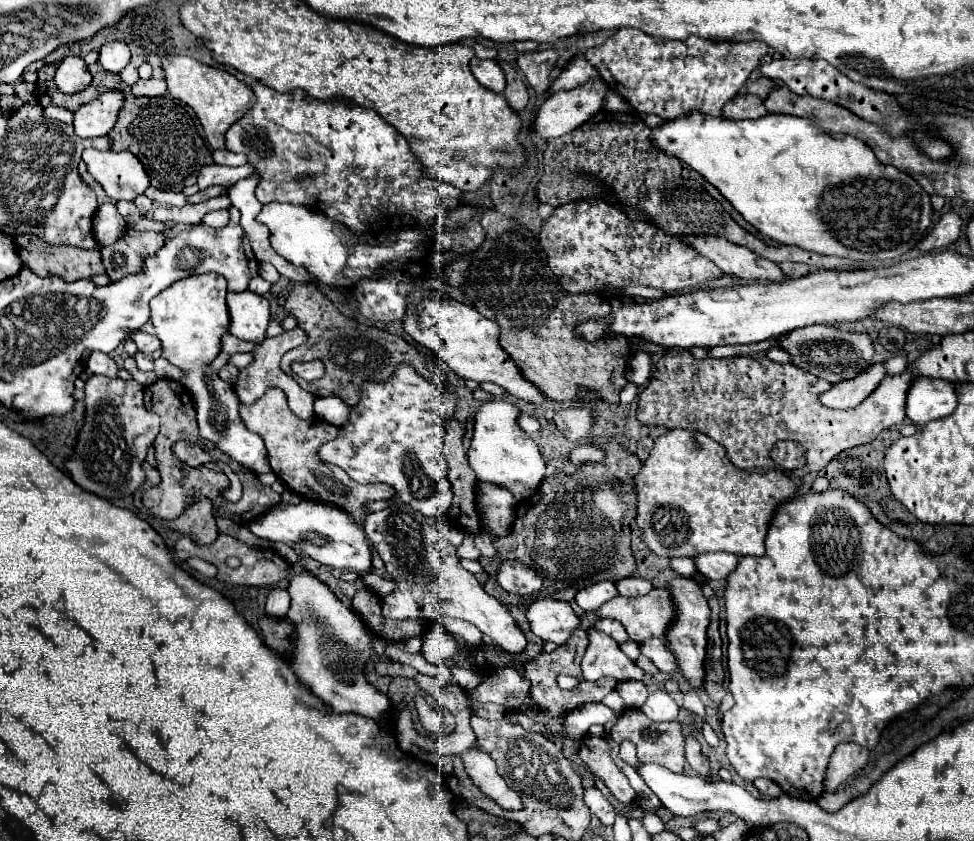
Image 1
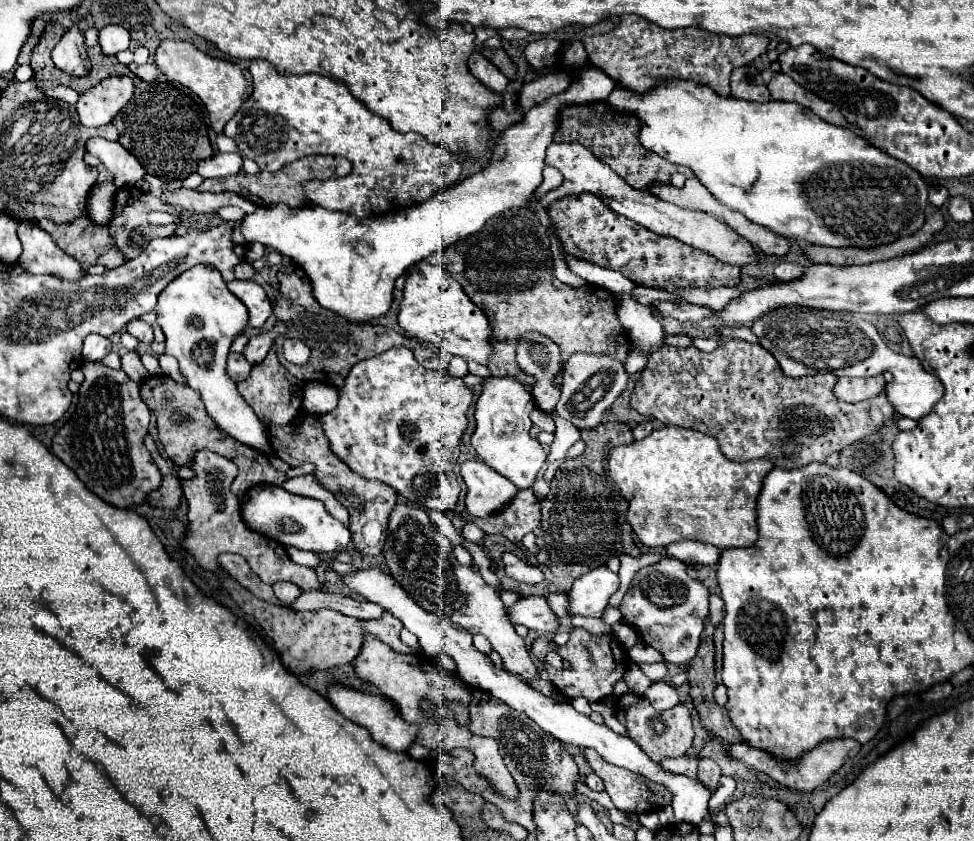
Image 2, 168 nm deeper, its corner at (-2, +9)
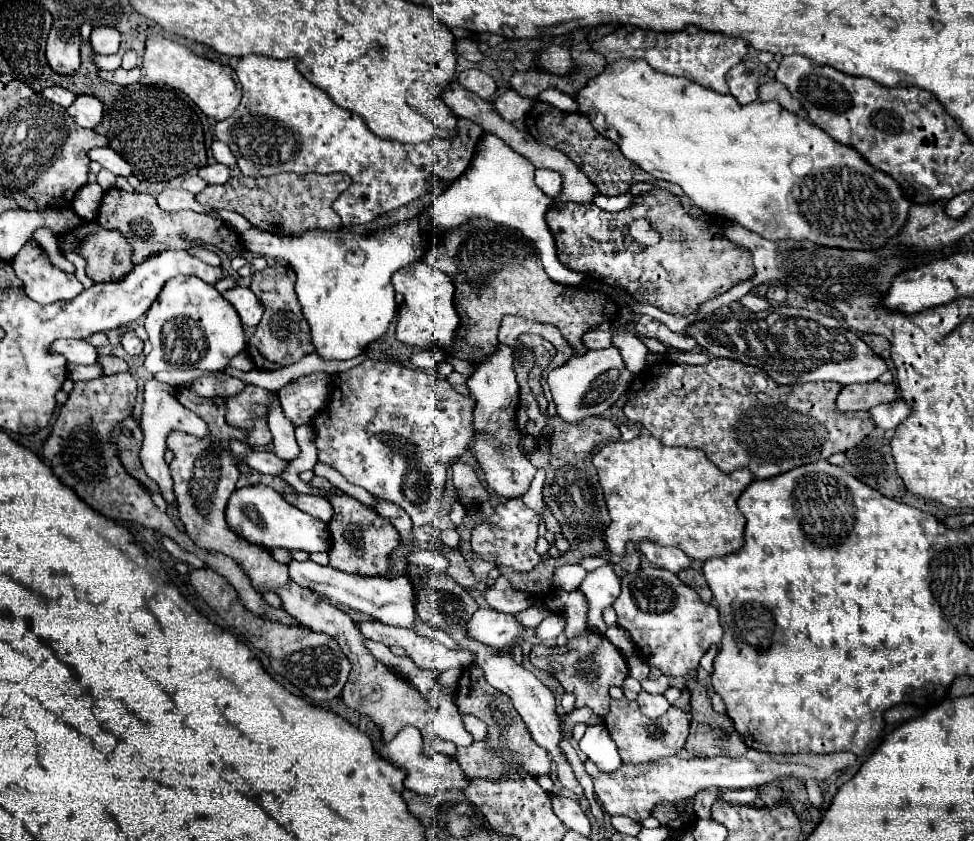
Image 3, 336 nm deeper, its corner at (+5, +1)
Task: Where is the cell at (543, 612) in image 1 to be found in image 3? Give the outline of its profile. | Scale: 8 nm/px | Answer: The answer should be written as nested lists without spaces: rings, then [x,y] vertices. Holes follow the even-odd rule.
[[[479,609],[465,625],[465,635],[473,641],[479,641],[489,647],[507,647],[515,643],[523,627],[517,623],[513,615],[495,611],[495,609]]]

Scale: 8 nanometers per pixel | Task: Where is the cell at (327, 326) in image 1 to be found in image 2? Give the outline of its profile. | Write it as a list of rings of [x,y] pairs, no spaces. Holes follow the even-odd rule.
[[[294,261],[286,263],[284,267],[280,267],[278,281],[280,281],[280,291],[278,291],[276,301],[274,301],[274,315],[276,315],[278,321],[286,321],[288,323],[290,331],[288,331],[286,337],[304,341],[310,347],[310,351],[312,351],[308,365],[298,367],[298,365],[288,363],[284,359],[284,355],[282,355],[284,337],[278,337],[274,341],[280,363],[292,375],[296,375],[298,379],[302,379],[302,381],[322,381],[322,375],[342,375],[344,377],[356,363],[360,363],[360,361],[364,361],[368,357],[376,357],[376,355],[380,355],[386,349],[396,347],[396,345],[404,345],[404,347],[410,347],[412,351],[418,351],[420,365],[430,367],[430,369],[440,369],[442,361],[438,359],[438,355],[430,353],[430,349],[422,347],[414,339],[408,339],[408,337],[396,333],[394,329],[388,329],[388,327],[382,327],[382,325],[352,323],[348,319],[340,319],[340,315],[336,315],[334,311],[328,311],[328,309],[320,307],[320,303],[312,295],[312,285],[310,285],[308,275],[304,275],[304,269],[300,269]],[[328,349],[332,351],[332,355],[326,355]]]

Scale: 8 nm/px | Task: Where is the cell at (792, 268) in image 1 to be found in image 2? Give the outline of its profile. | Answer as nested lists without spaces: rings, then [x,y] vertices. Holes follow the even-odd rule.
[[[782,261],[780,265],[776,265],[774,269],[774,275],[776,279],[780,281],[792,281],[796,277],[800,277],[804,273],[804,267],[798,265],[798,263],[790,263],[790,261]]]

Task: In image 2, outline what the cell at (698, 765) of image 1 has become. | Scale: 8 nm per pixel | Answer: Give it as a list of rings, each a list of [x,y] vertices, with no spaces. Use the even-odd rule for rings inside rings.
[[[700,757],[700,761],[698,761],[698,779],[702,783],[706,783],[708,787],[716,789],[718,787],[718,779],[720,779],[720,767],[712,759]]]

